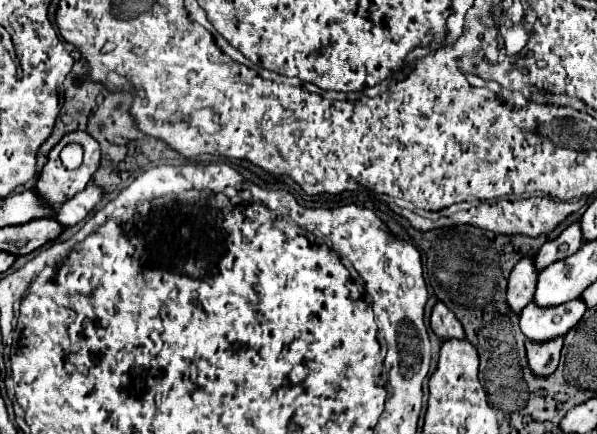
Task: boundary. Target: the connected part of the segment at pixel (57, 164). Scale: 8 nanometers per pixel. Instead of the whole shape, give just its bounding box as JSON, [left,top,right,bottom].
[36,131,100,207]

